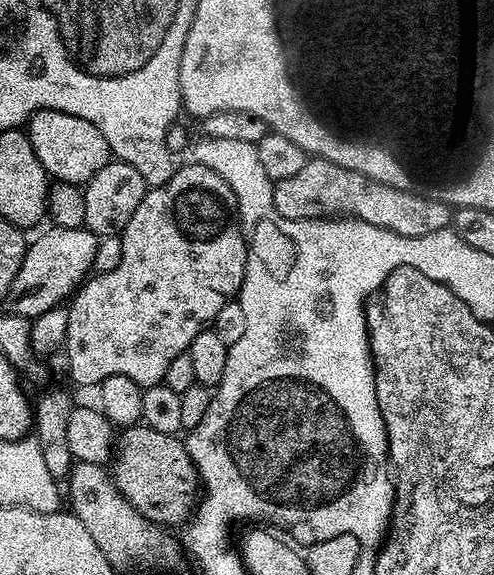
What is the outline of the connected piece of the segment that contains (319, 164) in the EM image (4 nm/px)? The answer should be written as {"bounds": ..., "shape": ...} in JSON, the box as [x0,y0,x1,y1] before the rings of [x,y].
{"bounds":[273,156,453,238],"shape":[[[318,156],[312,157],[301,168],[301,172],[294,173],[285,180],[274,183],[275,195],[273,204],[281,216],[289,220],[319,220],[324,216],[335,216],[340,210],[347,214],[352,210],[354,217],[360,223],[368,222],[374,226],[381,227],[382,230],[392,230],[406,238],[420,238],[429,232],[448,229],[453,222],[453,210],[448,203],[440,202],[437,198],[428,198],[422,194],[412,194],[410,190],[398,190],[388,186],[386,182],[378,182],[372,178],[366,178],[364,174],[357,173],[356,170],[343,168],[331,162],[328,158]]]}

